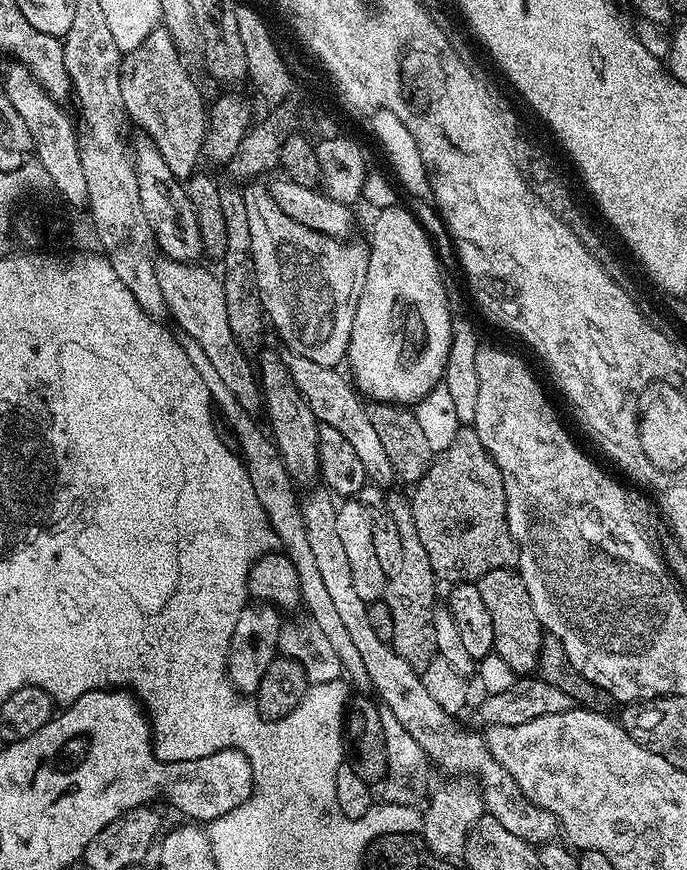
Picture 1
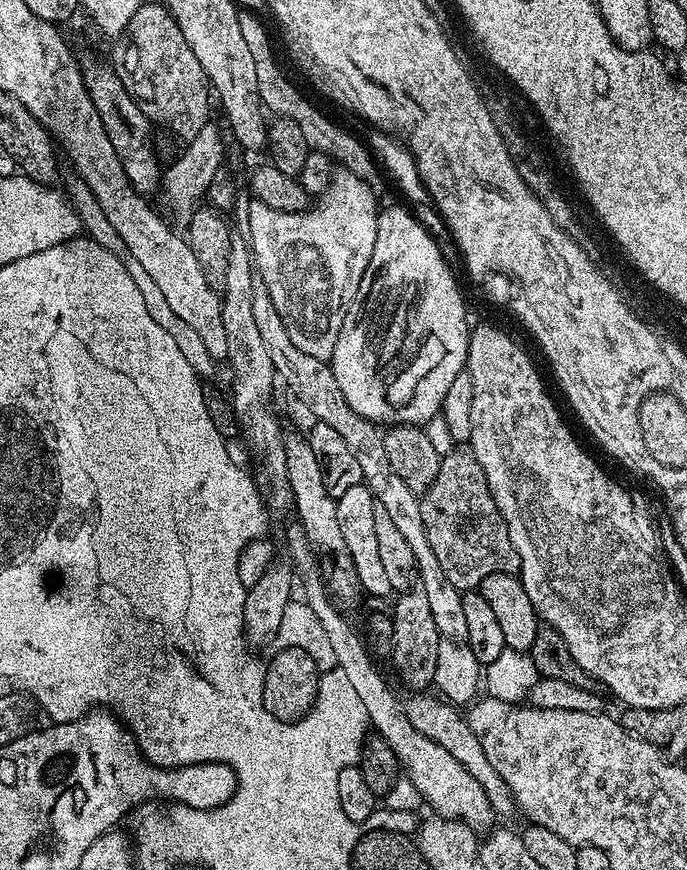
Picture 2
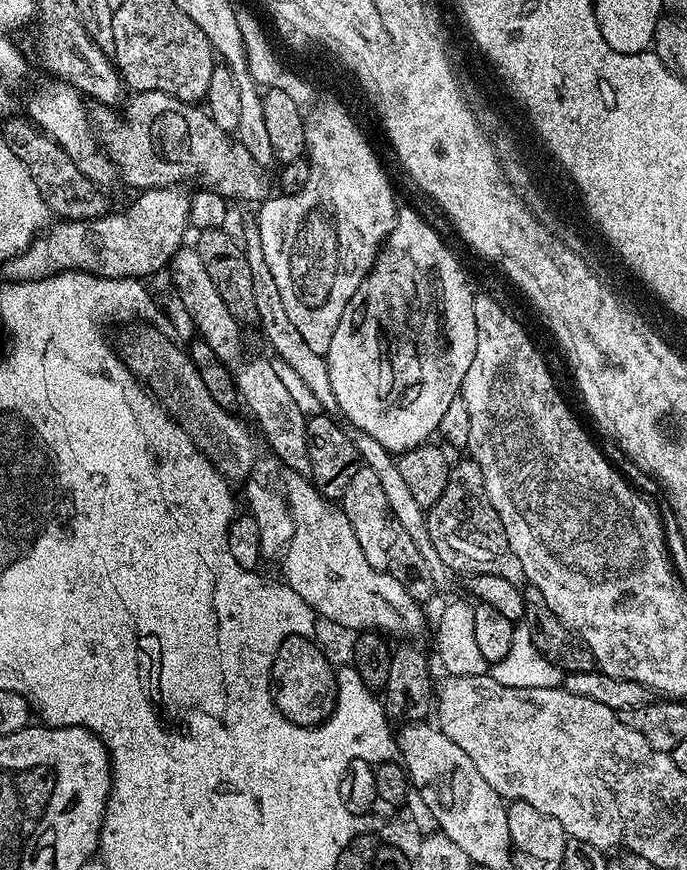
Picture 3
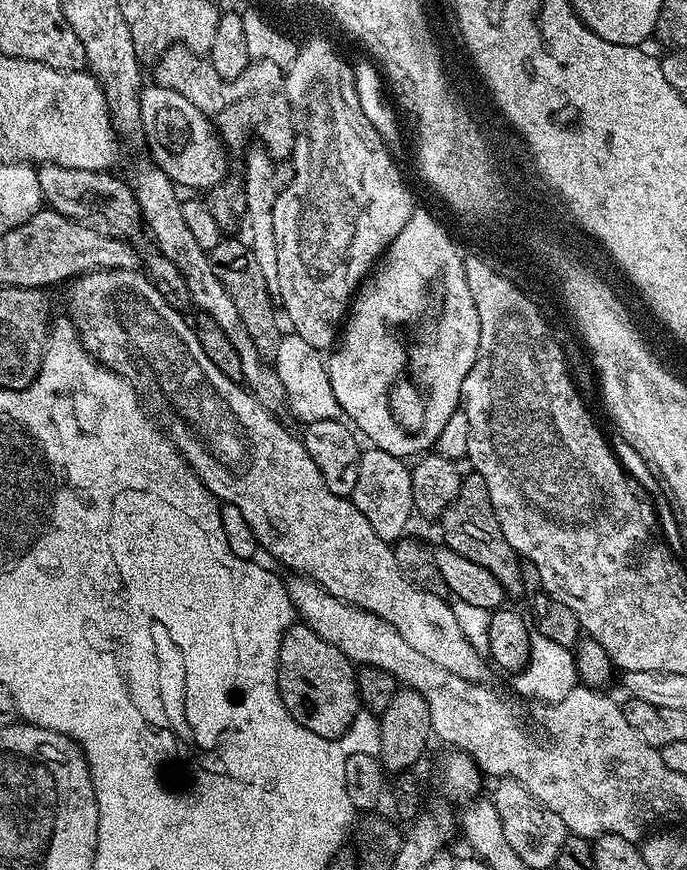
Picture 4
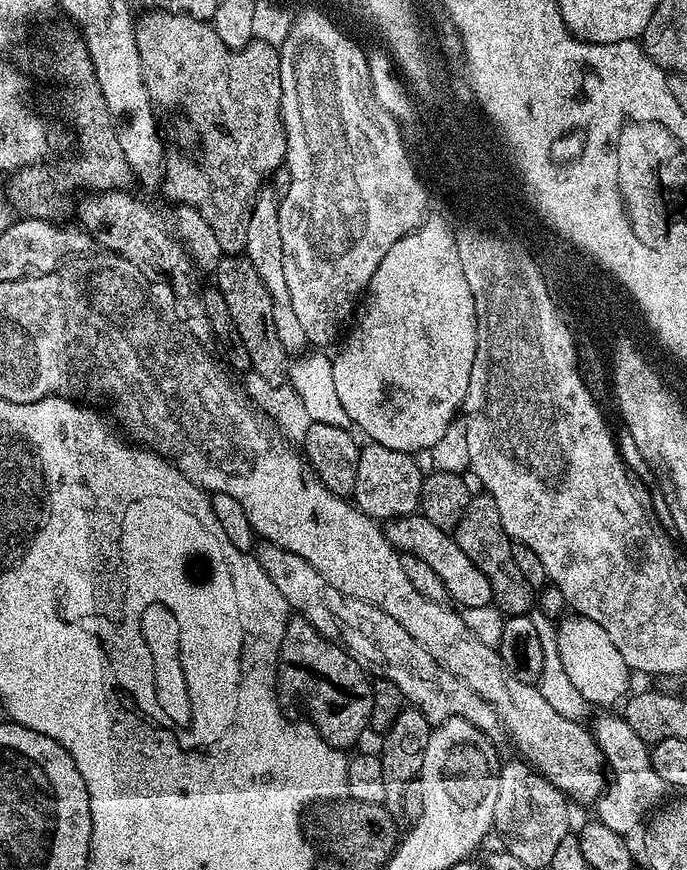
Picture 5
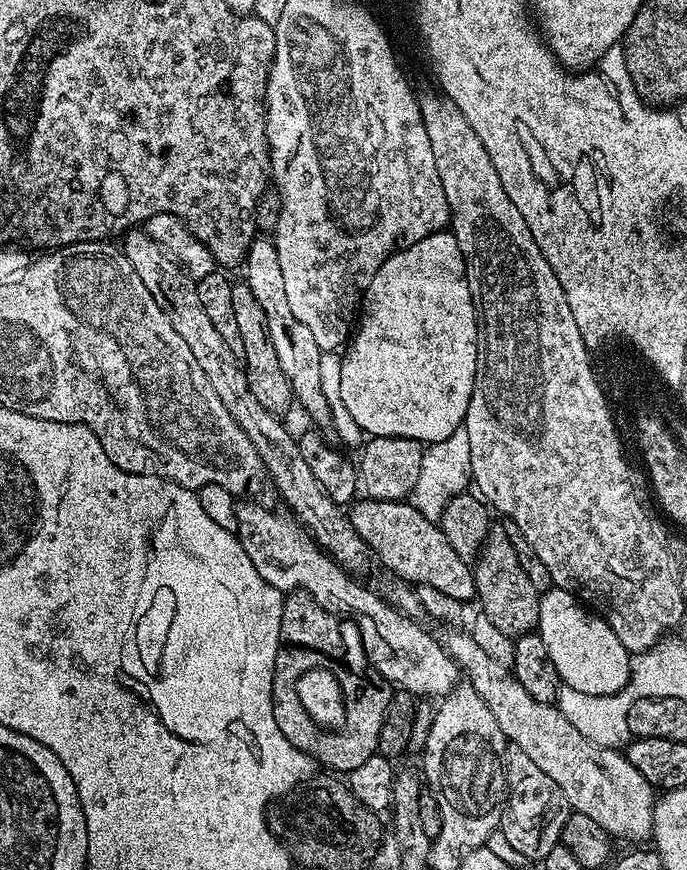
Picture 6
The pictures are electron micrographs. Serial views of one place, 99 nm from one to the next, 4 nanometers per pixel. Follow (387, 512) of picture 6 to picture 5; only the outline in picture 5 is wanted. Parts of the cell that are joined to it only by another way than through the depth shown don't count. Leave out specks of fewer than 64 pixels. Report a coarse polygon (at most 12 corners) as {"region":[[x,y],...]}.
{"region":[[413,514],[382,531],[422,558],[461,609],[493,603],[486,574],[445,529]]}

